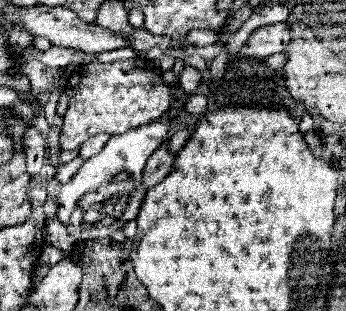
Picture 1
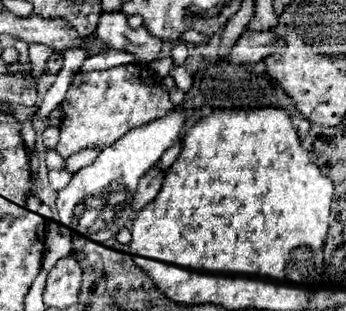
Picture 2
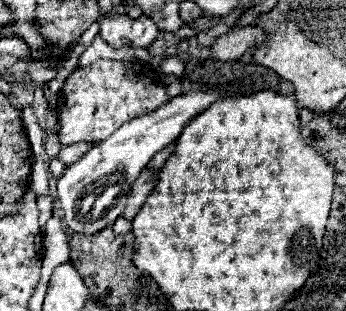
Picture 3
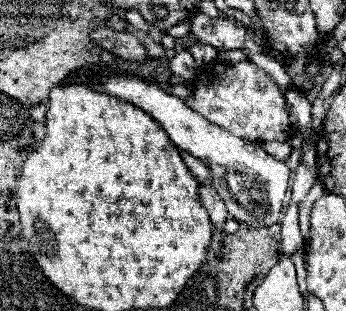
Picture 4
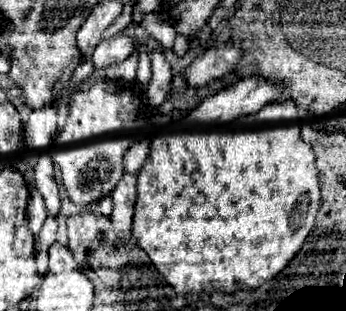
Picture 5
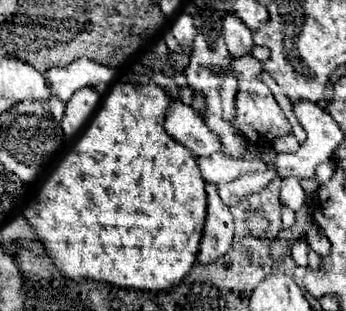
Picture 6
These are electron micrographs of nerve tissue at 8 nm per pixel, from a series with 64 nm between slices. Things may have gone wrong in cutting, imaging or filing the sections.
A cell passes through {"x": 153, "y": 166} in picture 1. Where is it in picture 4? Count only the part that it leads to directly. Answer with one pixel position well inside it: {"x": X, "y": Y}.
{"x": 215, "y": 209}

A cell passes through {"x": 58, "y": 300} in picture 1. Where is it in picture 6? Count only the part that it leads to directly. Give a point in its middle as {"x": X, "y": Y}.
{"x": 277, "y": 306}

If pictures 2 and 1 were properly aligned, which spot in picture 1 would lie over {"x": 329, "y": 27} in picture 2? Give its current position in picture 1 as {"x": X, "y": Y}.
{"x": 331, "y": 18}

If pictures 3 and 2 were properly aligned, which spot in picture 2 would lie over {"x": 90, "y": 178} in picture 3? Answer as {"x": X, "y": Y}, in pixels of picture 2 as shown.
{"x": 88, "y": 187}

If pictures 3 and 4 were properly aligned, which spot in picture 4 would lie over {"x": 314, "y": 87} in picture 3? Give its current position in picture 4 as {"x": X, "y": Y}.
{"x": 31, "y": 87}

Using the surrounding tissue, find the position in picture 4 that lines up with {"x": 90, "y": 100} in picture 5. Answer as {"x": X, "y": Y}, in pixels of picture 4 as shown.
{"x": 257, "y": 84}

